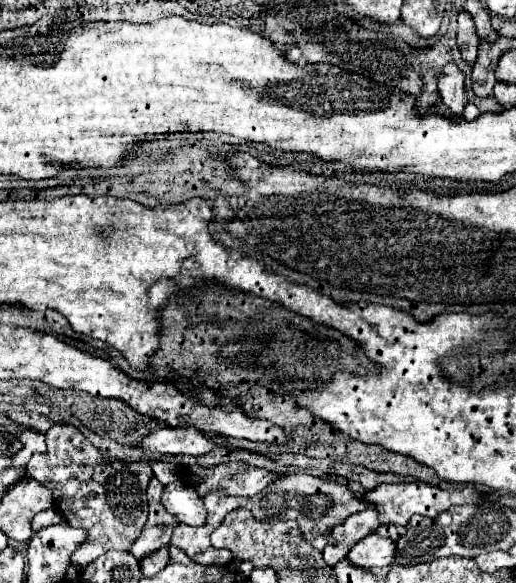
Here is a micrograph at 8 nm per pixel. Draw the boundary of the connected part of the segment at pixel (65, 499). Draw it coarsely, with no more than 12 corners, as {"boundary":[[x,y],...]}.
{"boundary":[[73,425],[27,475],[87,531],[85,567],[129,551],[147,521],[147,463],[101,455]]}

